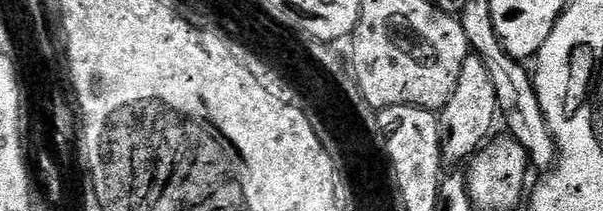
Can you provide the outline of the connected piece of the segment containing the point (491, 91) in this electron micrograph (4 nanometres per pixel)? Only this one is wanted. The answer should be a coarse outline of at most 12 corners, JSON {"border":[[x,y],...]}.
{"border":[[470,54],[439,112],[441,159],[457,166],[499,120],[494,83]]}

